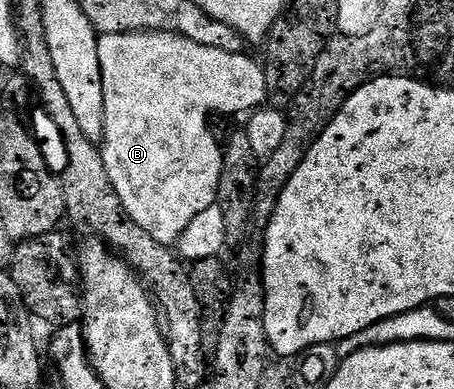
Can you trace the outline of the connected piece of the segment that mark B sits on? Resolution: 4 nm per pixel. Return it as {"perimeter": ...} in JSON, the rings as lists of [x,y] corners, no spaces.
{"perimeter":[[[113,33],[102,34],[97,47],[97,59],[101,59],[101,83],[105,87],[105,135],[101,142],[101,150],[104,157],[105,169],[109,173],[109,179],[120,197],[125,211],[135,220],[139,227],[144,228],[149,235],[162,245],[174,246],[189,223],[201,215],[210,205],[216,204],[219,196],[219,180],[221,179],[221,167],[223,166],[223,150],[220,142],[215,142],[211,129],[207,126],[207,120],[211,113],[243,113],[254,111],[268,104],[267,80],[265,68],[259,65],[253,58],[247,57],[246,52],[230,53],[221,51],[217,47],[201,47],[201,43],[193,43],[184,37],[178,37],[172,33],[128,33],[116,35]]]}

